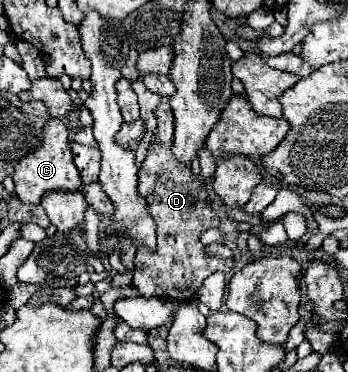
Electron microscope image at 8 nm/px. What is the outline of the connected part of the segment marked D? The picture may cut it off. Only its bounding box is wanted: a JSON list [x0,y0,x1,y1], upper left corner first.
[132,97,234,301]

